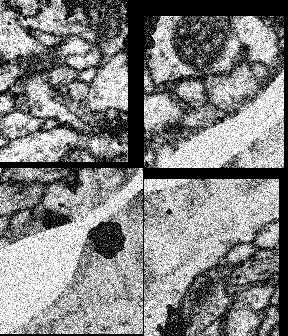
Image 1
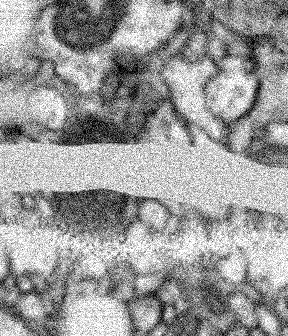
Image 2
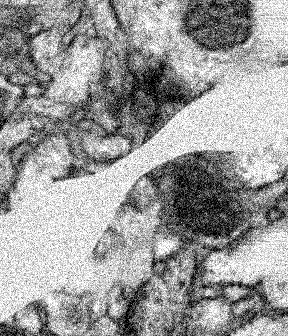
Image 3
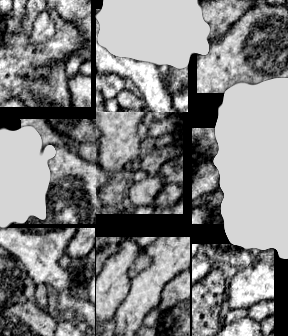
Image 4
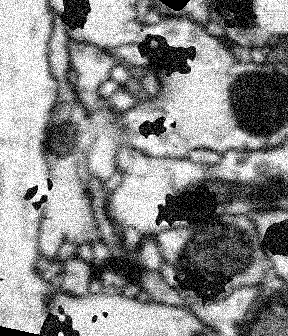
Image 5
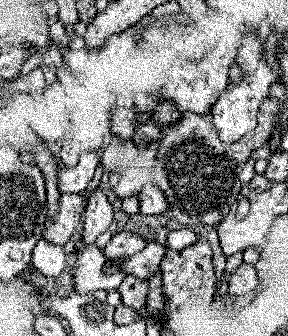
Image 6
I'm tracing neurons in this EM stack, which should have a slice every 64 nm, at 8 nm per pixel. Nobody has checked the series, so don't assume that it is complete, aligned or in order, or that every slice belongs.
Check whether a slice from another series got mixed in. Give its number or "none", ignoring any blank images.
5

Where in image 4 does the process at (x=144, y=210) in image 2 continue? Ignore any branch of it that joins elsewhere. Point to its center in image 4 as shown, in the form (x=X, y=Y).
(x=144, y=193)

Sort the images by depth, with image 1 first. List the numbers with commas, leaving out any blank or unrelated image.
1, 4, 3, 6, 2

